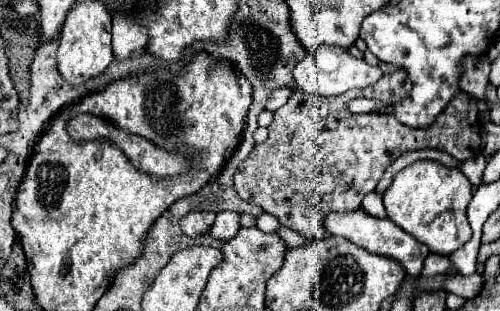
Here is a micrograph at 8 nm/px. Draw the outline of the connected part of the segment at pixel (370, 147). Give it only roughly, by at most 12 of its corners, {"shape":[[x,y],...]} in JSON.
{"shape":[[406,71],[336,97],[292,91],[234,173],[240,199],[308,241],[404,151],[482,149],[478,99],[430,127],[346,111],[412,91]]}

